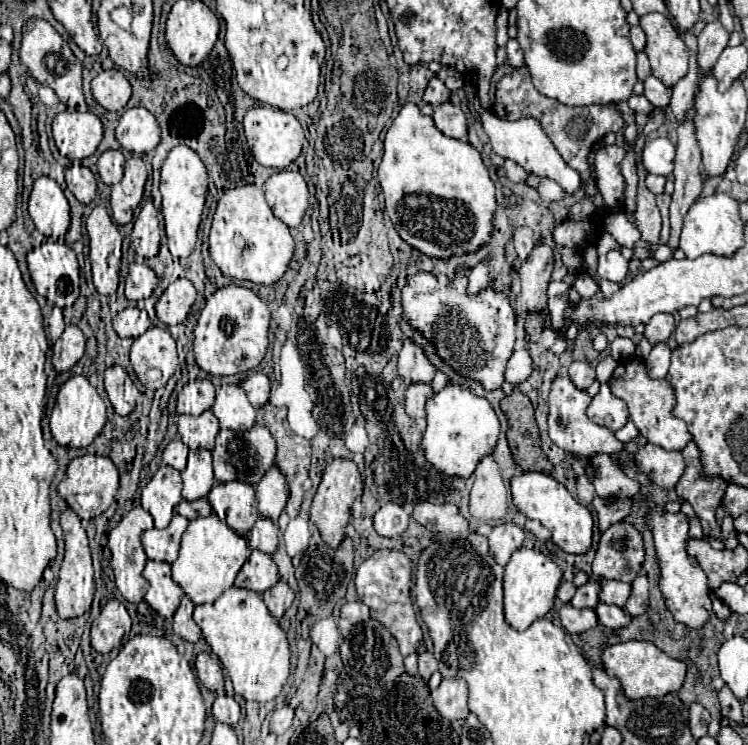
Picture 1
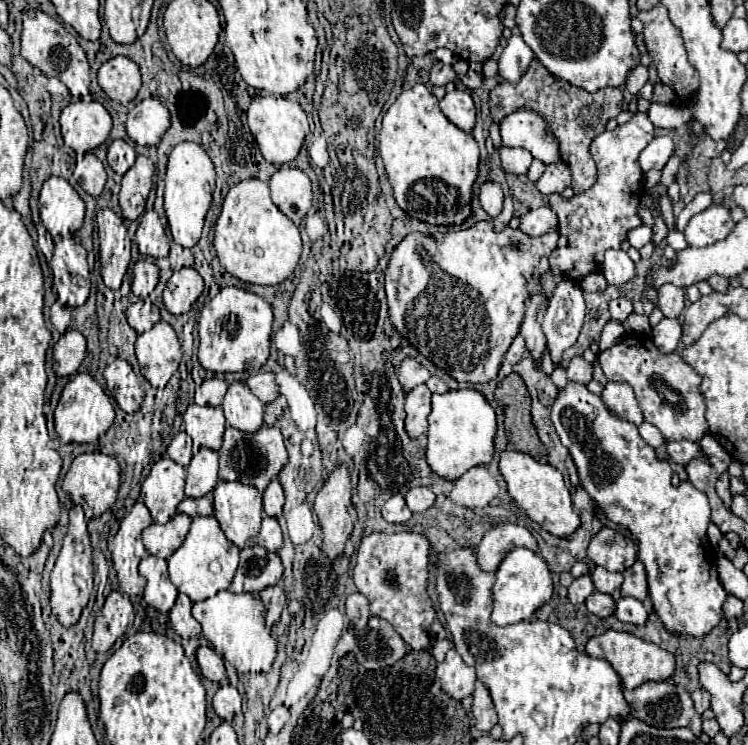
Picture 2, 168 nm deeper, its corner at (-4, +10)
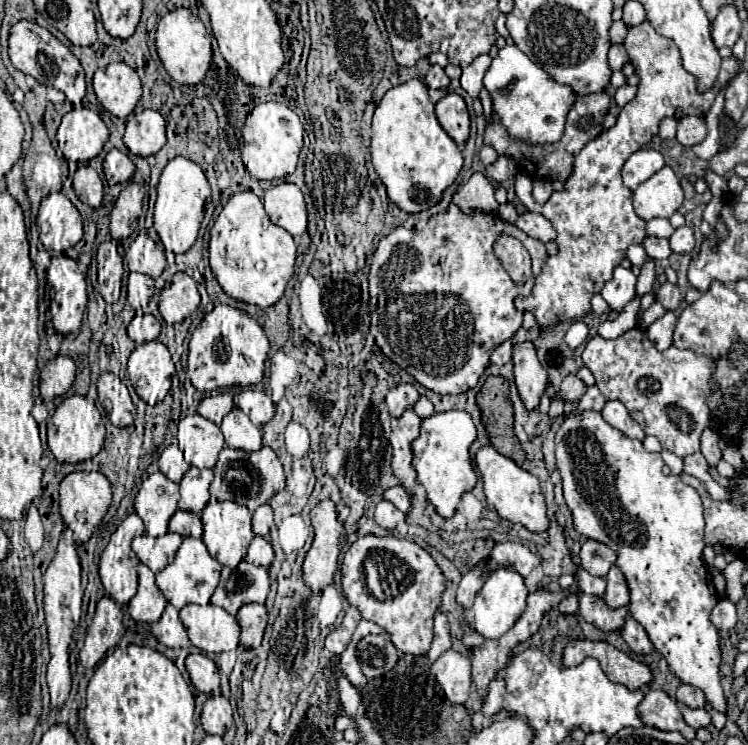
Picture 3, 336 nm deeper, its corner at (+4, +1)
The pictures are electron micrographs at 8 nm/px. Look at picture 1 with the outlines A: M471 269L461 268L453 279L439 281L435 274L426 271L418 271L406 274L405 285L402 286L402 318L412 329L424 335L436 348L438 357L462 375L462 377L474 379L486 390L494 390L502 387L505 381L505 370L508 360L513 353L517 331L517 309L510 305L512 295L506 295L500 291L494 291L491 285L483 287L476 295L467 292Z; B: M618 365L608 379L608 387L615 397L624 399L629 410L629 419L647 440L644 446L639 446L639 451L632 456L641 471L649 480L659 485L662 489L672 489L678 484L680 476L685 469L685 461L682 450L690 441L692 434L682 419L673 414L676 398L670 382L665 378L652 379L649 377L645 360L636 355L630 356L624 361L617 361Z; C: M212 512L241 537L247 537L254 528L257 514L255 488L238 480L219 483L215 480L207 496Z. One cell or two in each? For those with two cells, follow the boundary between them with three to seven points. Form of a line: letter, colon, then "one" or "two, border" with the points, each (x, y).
A: one
B: two, border (647, 442), (657, 444), (667, 450), (679, 450), (681, 452)
C: one

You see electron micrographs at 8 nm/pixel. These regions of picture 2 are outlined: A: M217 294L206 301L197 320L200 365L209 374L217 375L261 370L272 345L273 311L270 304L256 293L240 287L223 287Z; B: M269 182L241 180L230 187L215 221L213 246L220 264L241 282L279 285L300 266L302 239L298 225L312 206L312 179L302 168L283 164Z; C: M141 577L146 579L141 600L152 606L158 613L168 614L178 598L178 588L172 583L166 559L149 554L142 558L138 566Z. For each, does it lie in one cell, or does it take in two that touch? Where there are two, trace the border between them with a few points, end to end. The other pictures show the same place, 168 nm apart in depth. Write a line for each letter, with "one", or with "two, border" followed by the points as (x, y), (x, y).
A: one
B: two, border (269, 182), (268, 190), (271, 200), (297, 226)
C: one

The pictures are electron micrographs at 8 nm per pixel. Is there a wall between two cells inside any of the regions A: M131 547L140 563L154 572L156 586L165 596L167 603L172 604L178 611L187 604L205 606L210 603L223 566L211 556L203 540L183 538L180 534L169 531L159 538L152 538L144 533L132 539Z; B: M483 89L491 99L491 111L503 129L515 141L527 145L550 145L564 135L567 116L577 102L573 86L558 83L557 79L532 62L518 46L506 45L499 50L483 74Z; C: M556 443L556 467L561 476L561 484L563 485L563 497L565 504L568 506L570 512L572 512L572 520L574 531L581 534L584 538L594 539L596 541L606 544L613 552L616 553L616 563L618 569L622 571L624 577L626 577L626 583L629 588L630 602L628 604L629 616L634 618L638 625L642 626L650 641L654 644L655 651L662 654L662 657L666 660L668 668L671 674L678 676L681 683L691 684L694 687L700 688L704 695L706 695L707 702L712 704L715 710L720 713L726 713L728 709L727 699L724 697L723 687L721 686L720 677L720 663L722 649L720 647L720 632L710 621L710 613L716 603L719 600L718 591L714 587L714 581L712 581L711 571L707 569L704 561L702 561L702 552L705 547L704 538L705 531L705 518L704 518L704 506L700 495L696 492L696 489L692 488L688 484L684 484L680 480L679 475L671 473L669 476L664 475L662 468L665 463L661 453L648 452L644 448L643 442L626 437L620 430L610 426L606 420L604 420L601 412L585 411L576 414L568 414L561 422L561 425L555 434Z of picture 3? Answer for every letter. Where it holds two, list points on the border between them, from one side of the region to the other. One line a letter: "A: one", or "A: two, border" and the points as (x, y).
A: two, border (183, 538), (173, 559), (155, 574)
B: one
C: one

